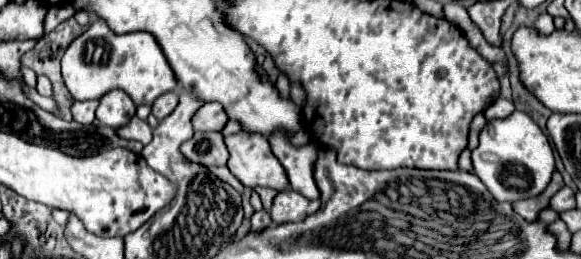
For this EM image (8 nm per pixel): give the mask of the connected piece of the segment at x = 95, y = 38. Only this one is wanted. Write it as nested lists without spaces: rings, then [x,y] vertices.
[[[95,20],[63,54],[65,86],[75,100],[99,100],[109,90],[121,88],[139,104],[153,104],[159,94],[177,88],[175,74],[167,64],[157,40],[148,32],[117,35],[103,20]]]

